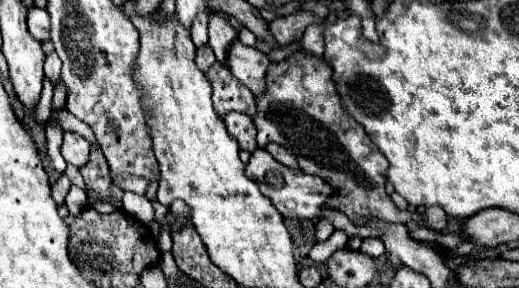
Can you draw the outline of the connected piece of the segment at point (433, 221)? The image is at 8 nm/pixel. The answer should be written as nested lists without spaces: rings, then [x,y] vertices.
[[[429,206],[429,208],[425,210],[425,214],[423,214],[423,226],[439,232],[439,230],[445,228],[445,224],[447,224],[447,214],[445,214],[443,208],[439,208],[439,206]]]

